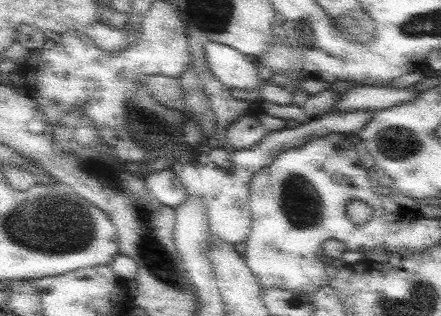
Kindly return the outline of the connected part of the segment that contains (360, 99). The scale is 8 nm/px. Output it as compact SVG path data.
M358 84L350 87L348 91L342 94L338 104L332 108L332 111L348 113L348 111L358 111L360 109L376 113L404 102L410 102L418 94L422 94L422 91L416 89L414 85L401 88L388 85Z

